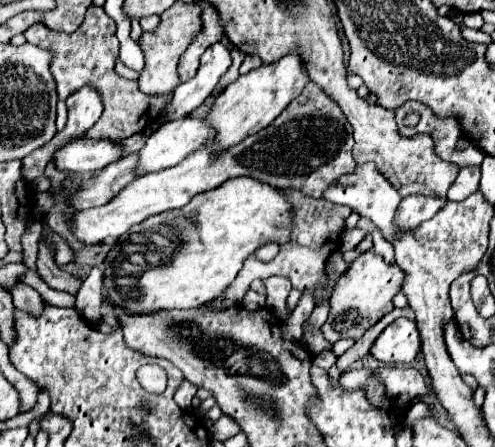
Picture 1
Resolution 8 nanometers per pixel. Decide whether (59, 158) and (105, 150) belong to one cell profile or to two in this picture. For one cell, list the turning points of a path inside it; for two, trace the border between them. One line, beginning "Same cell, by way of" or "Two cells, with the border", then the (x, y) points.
Same cell, by way of (82, 153)

